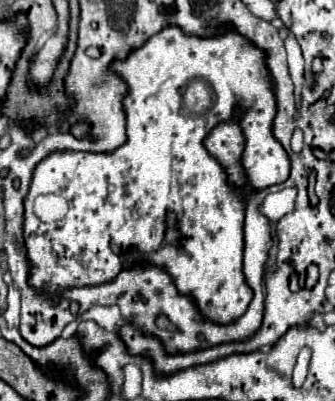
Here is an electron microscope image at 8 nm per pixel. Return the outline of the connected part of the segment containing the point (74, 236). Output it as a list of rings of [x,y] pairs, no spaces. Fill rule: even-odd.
[[[166,27],[158,35],[150,37],[140,49],[132,51],[126,61],[114,61],[110,69],[120,73],[130,87],[124,99],[124,111],[128,117],[128,141],[114,153],[64,151],[52,153],[36,165],[30,193],[26,197],[24,215],[26,249],[28,259],[32,261],[30,285],[58,301],[64,289],[112,281],[122,269],[124,255],[142,251],[148,253],[154,265],[170,273],[178,291],[188,293],[208,319],[216,323],[232,323],[248,309],[252,297],[252,291],[246,287],[242,273],[244,195],[248,189],[232,189],[228,185],[222,165],[204,149],[202,139],[206,137],[206,133],[210,133],[210,129],[214,129],[214,125],[230,119],[234,115],[234,109],[240,105],[240,109],[244,109],[240,125],[246,135],[242,163],[246,169],[248,185],[252,189],[264,189],[288,179],[288,153],[272,135],[276,99],[264,63],[264,51],[260,51],[248,39],[234,31],[224,31],[216,37],[200,39],[184,35],[178,27]],[[192,79],[206,81],[214,91],[212,107],[196,115],[182,111],[182,93]],[[42,193],[62,193],[62,197],[70,205],[70,211],[64,219],[42,223],[34,215],[34,199]]]

